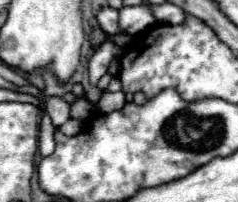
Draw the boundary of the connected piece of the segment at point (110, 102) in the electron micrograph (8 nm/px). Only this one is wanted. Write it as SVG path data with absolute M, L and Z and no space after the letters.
M104 91L100 101L98 101L98 111L100 113L110 113L112 109L120 109L120 105L124 105L126 99L124 99L124 93L118 91L118 93L110 93L110 91Z

